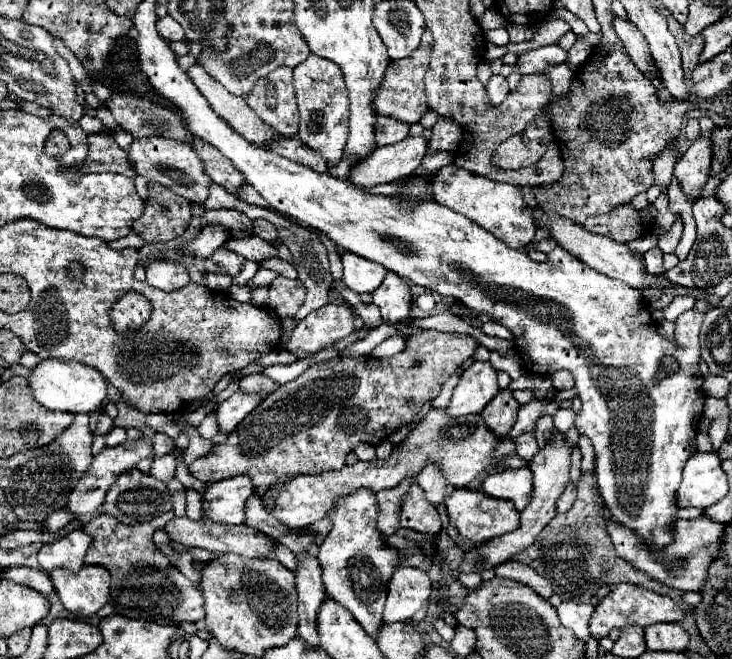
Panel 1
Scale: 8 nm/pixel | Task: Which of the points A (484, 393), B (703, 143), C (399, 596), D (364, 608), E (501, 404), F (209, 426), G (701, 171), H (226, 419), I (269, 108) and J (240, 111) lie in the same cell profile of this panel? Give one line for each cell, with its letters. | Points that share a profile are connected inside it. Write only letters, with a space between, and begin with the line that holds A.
A
B G
C
D
E
F
H
I
J

